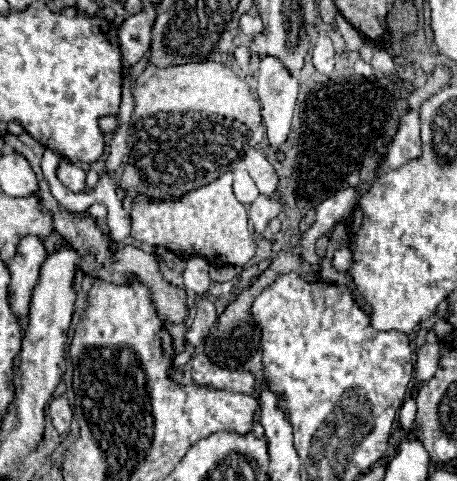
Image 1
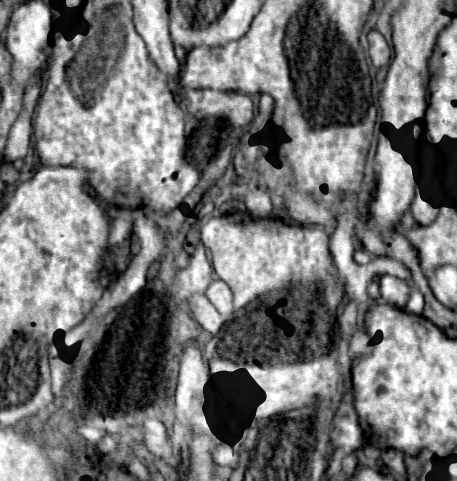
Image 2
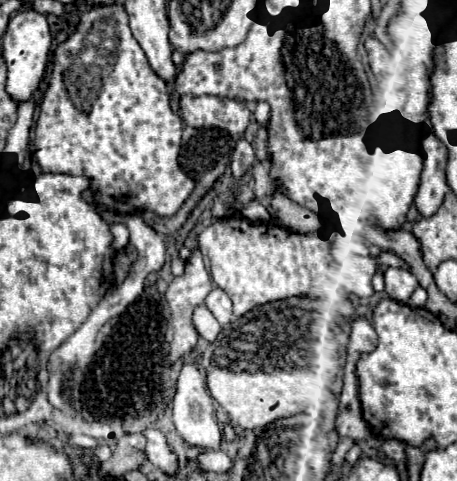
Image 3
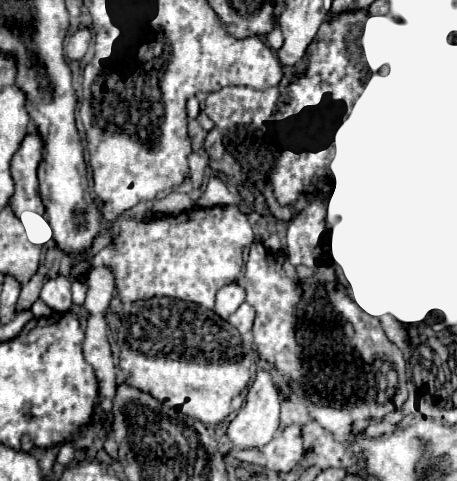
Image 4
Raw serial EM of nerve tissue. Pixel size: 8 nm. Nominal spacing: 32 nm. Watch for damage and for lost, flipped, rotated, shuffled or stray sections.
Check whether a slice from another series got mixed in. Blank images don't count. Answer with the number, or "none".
none

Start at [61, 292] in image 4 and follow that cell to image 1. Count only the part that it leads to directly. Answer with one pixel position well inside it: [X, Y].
[73, 175]

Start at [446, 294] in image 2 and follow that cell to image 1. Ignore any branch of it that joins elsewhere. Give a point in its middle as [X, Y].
[15, 176]

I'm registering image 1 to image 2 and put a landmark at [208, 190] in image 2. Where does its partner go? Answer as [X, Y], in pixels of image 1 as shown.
[244, 293]

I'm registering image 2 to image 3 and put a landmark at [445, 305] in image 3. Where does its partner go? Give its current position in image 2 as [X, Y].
[442, 313]

